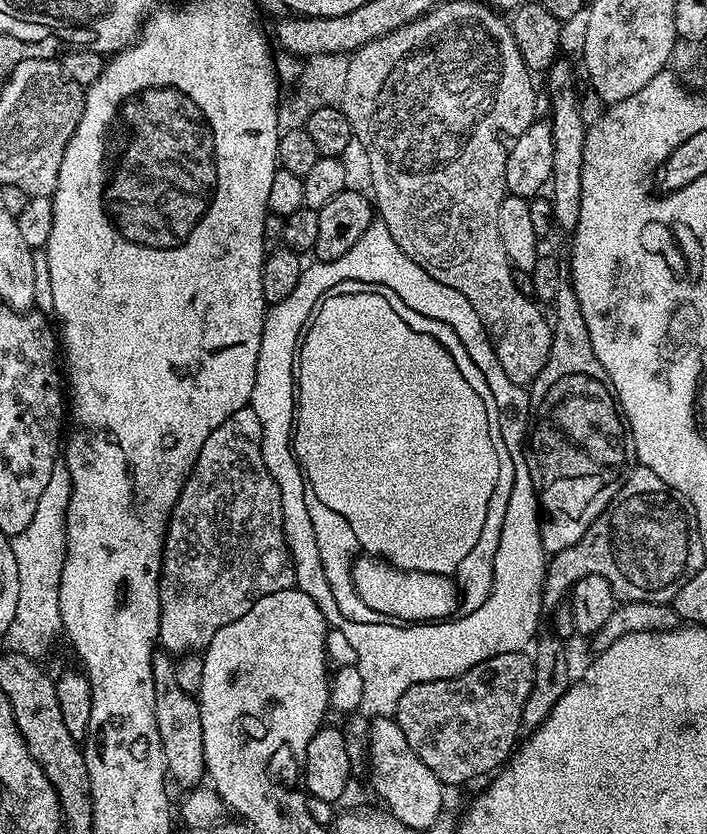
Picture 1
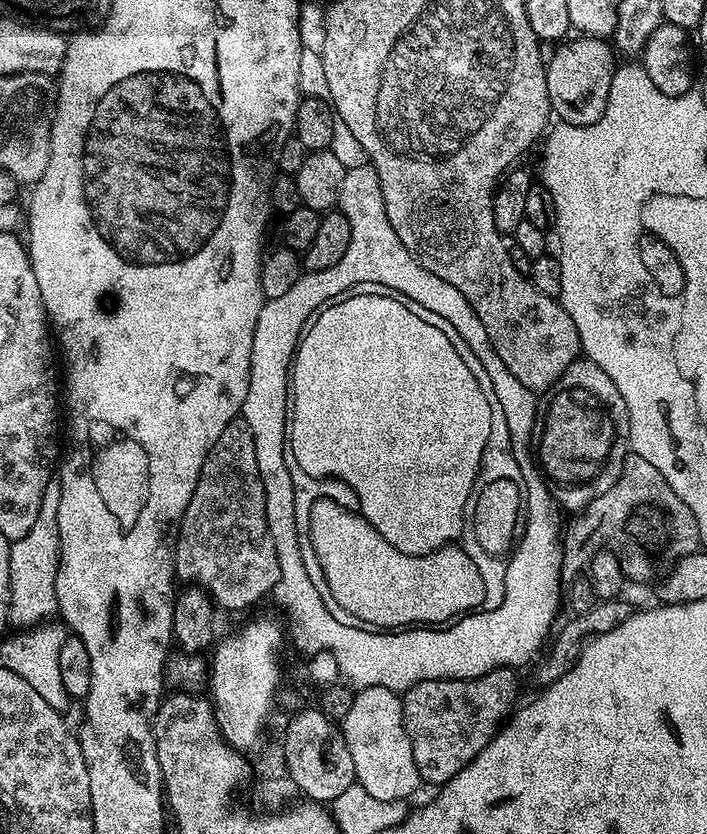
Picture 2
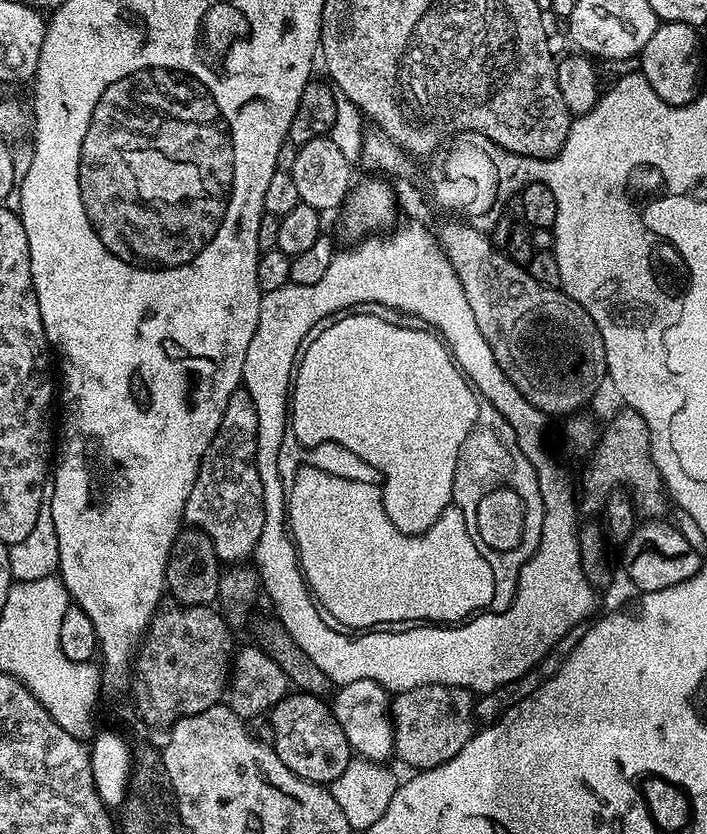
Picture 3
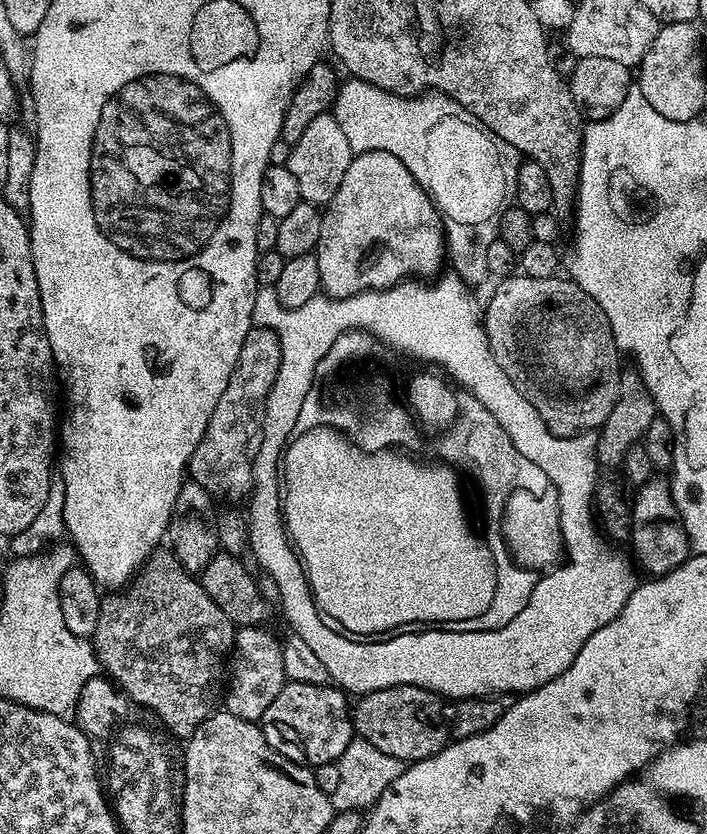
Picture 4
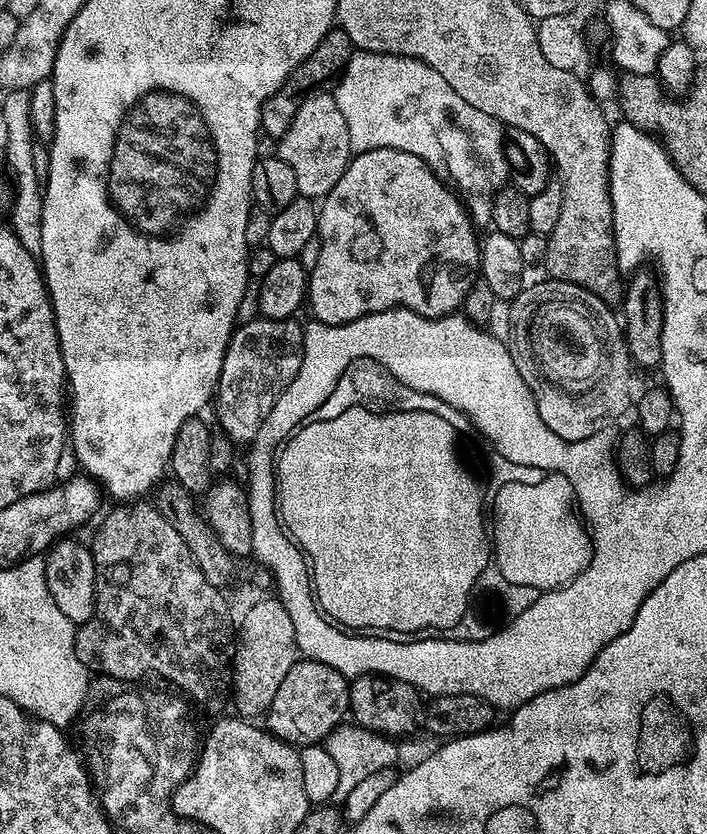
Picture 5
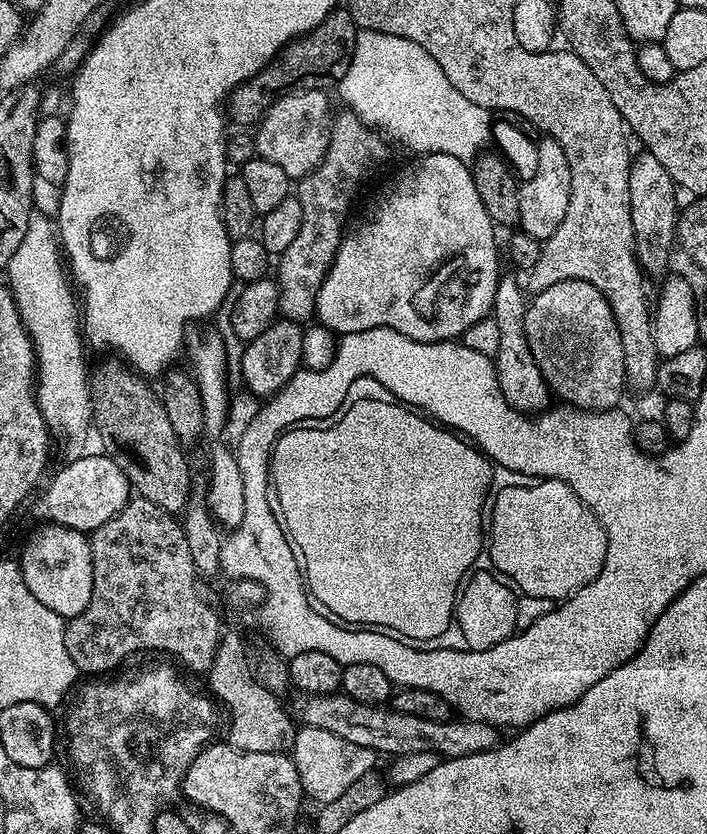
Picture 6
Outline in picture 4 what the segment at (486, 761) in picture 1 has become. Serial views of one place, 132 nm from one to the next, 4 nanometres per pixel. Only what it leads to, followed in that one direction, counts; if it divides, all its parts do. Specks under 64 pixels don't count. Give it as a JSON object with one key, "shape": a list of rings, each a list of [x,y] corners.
{"shape":[[[409,684],[390,686],[363,693],[351,709],[352,731],[370,746],[378,746],[382,754],[390,754],[402,762],[415,762],[433,756],[444,747],[450,736],[446,723],[445,701],[428,688]]]}

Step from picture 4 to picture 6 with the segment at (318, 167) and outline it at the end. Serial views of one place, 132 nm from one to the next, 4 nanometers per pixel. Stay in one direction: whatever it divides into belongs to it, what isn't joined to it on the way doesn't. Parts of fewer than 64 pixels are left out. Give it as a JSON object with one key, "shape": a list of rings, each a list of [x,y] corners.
{"shape":[[[306,88],[289,91],[273,100],[254,128],[256,156],[282,166],[289,178],[299,178],[314,171],[322,162],[328,145],[328,95],[319,88]]]}

